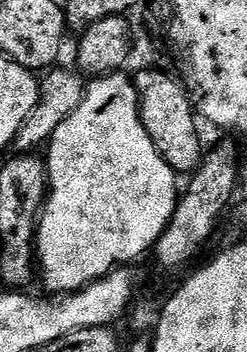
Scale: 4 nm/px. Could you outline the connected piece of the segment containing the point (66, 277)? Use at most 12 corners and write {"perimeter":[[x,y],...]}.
{"perimeter":[[133,77],[90,80],[47,142],[35,261],[78,293],[150,252],[178,174]]}

